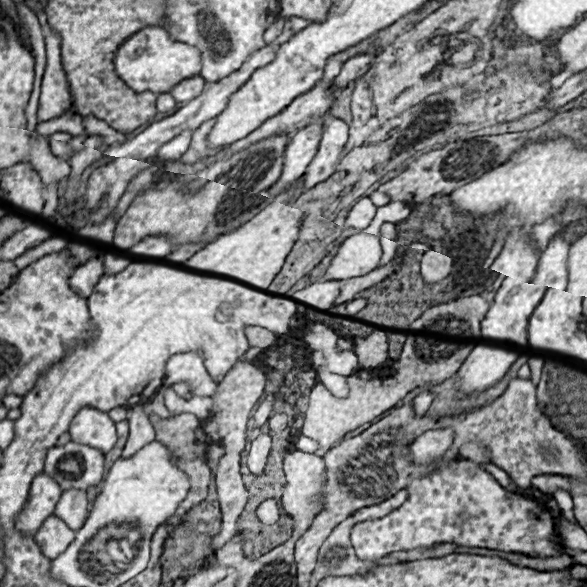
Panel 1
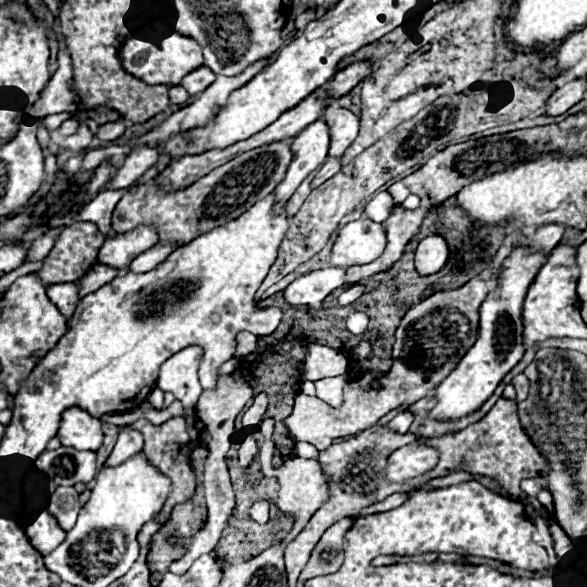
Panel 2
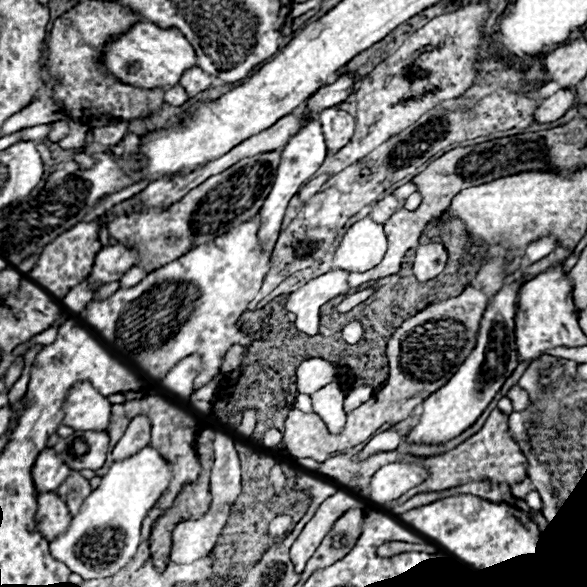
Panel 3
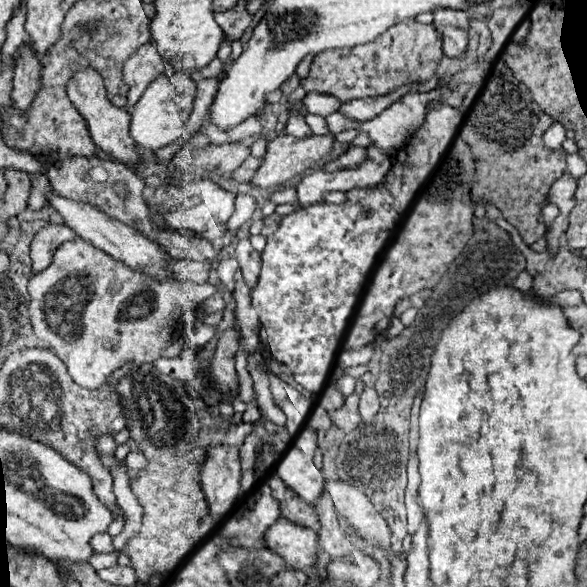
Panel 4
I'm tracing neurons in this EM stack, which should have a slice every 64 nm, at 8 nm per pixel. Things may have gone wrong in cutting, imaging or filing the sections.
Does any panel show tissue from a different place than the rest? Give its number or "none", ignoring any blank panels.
4

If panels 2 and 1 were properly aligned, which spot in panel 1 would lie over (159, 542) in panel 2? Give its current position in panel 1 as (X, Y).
(169, 541)

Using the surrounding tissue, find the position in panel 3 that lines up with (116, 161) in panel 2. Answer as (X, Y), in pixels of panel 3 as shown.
(112, 167)

